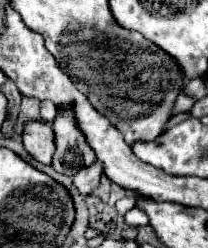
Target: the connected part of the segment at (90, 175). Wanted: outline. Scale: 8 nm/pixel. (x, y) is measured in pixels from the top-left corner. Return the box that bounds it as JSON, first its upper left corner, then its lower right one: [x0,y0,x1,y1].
[74,161,104,195]

